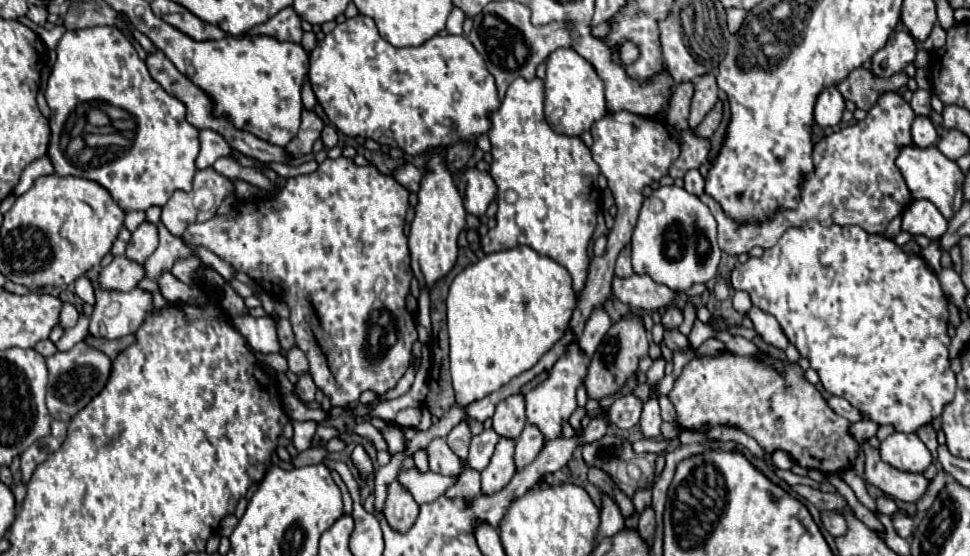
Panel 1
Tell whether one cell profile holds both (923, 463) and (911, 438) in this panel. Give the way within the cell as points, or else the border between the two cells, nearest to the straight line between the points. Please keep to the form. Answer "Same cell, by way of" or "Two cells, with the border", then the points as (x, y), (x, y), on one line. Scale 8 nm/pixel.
Same cell, by way of (913, 451)

